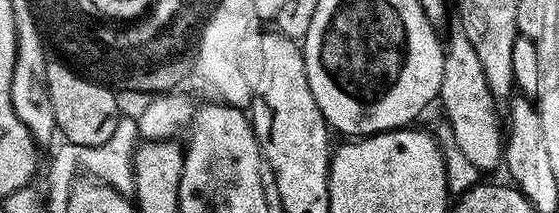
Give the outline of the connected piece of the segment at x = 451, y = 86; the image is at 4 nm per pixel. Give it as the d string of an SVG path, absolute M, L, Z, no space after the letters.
M454 32L445 46L443 64L443 84L439 95L439 106L445 109L445 118L449 121L449 130L453 133L452 145L475 164L479 172L493 170L503 162L503 124L497 120L495 99L487 88L483 77L483 64L479 64L479 55L471 48L471 40L460 32Z

